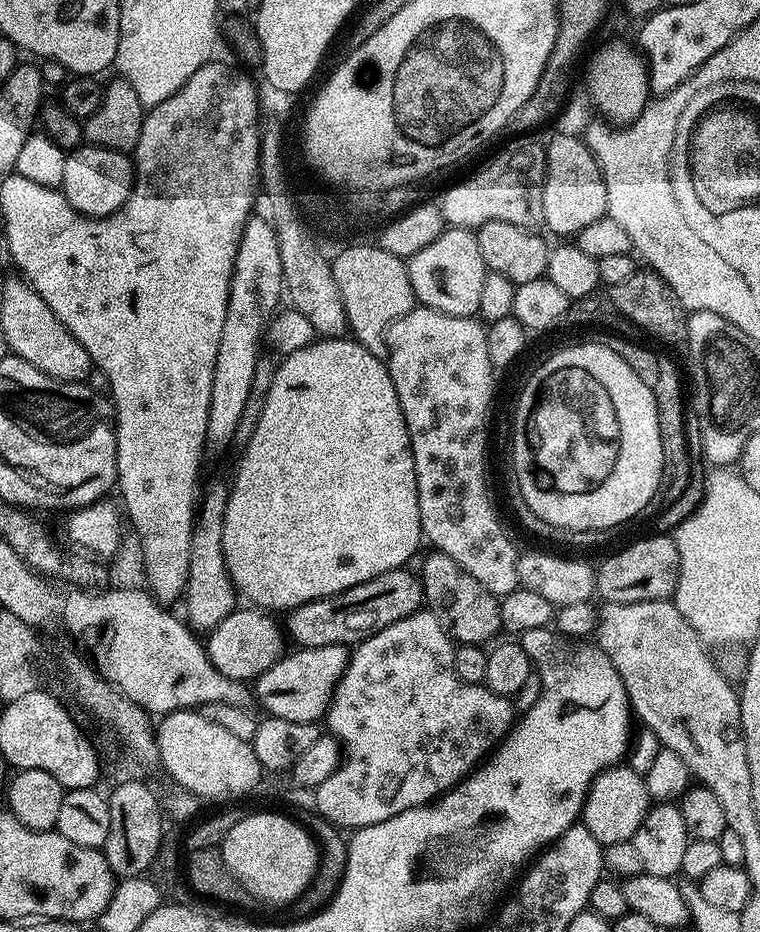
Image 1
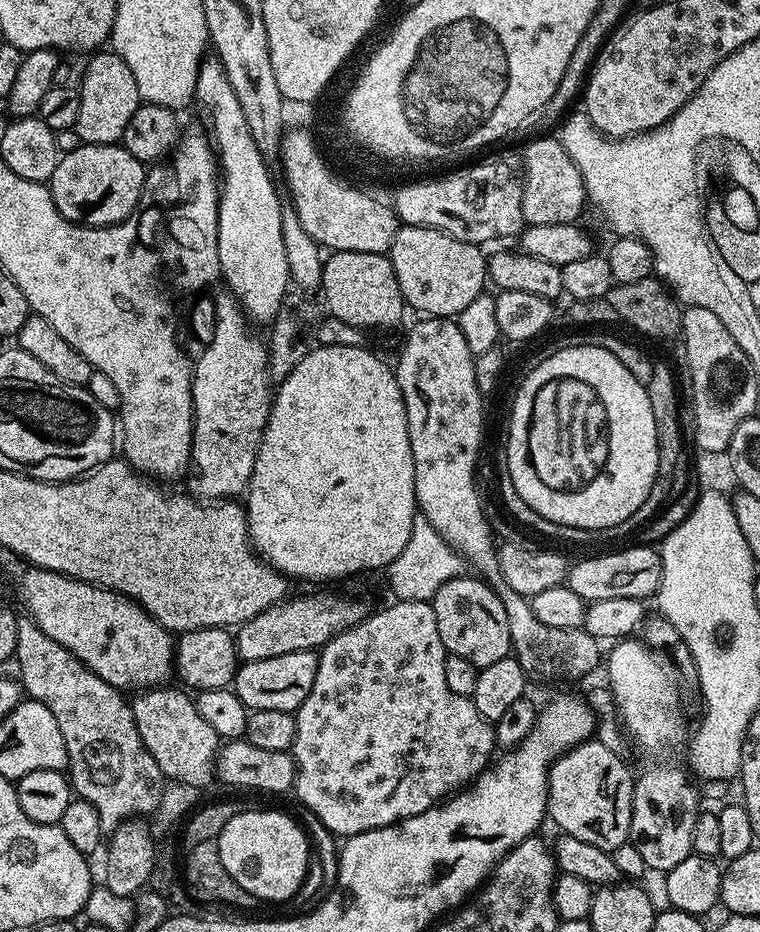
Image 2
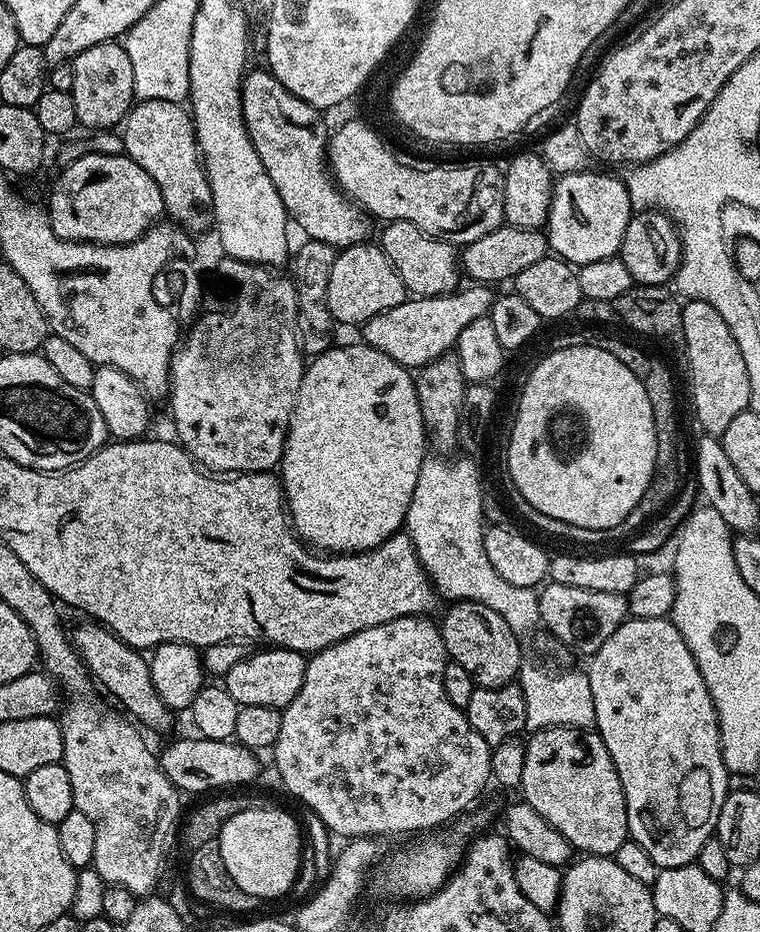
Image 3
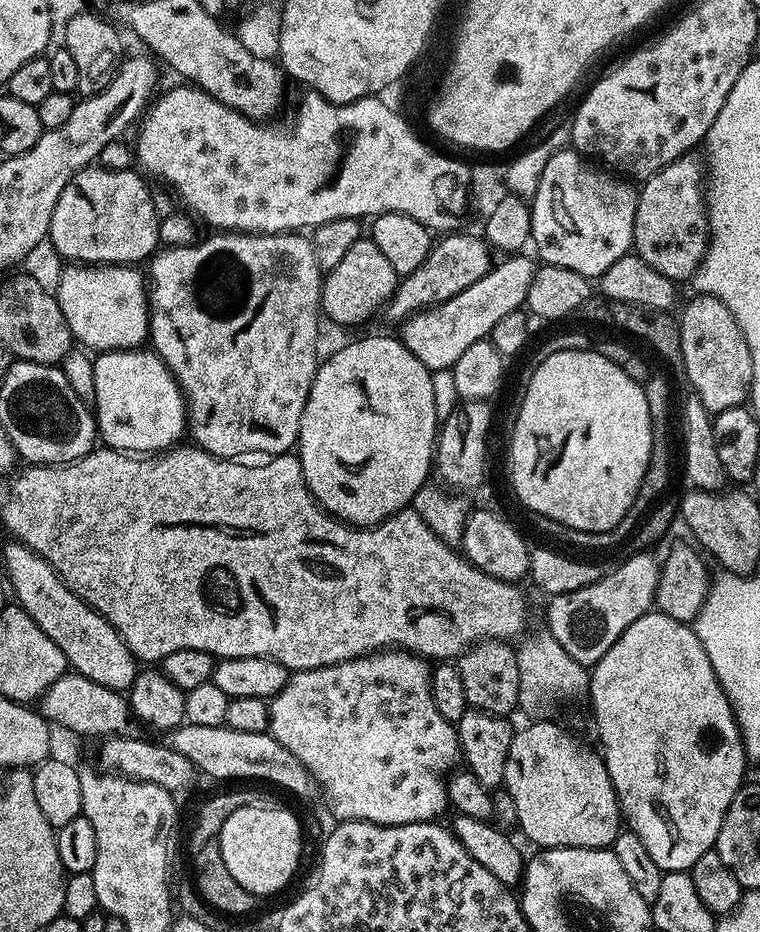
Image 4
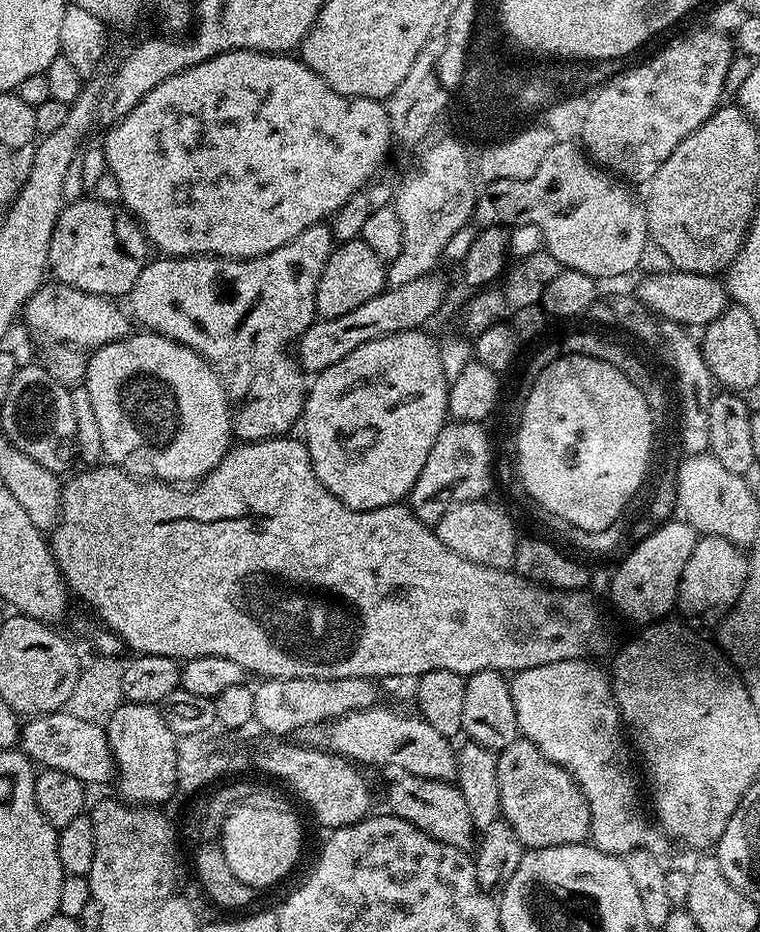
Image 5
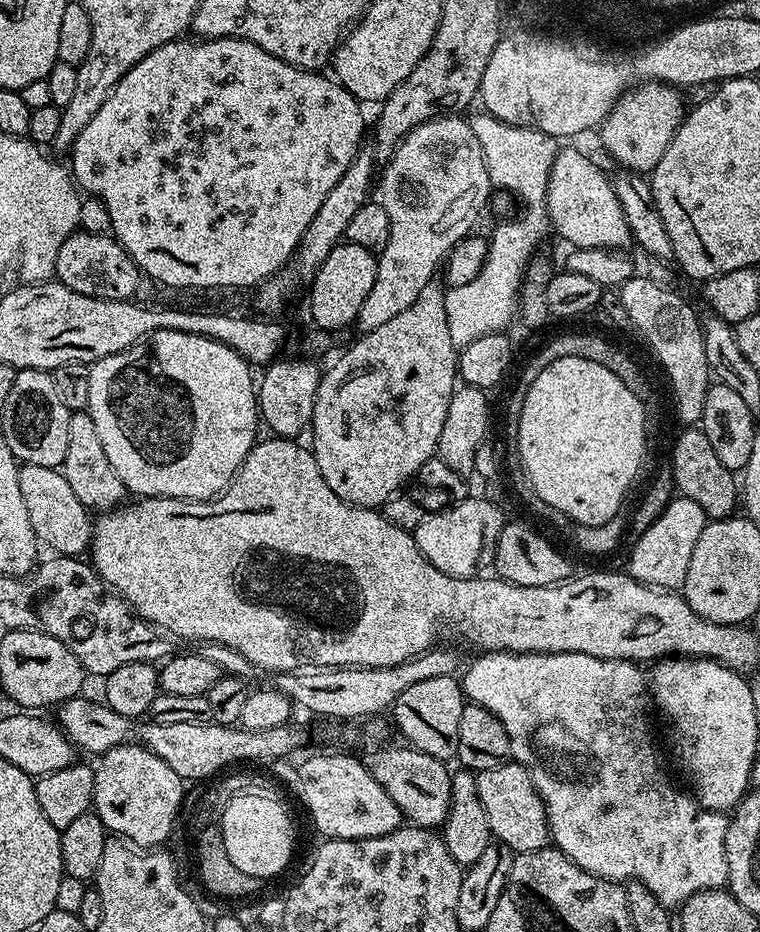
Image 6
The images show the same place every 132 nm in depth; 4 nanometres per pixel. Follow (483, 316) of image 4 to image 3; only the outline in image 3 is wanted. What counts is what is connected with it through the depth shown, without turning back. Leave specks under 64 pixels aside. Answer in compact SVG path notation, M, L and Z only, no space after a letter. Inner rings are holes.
M487 285L468 287L472 288L462 288L442 296L406 298L398 306L375 315L361 325L361 341L394 358L404 368L416 370L424 367L451 351L462 330L476 318L487 315L492 307L494 294Z

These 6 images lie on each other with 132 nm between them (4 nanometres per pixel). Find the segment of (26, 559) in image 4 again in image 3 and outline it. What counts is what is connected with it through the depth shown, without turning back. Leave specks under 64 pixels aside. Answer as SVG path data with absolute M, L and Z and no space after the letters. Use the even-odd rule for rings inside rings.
M99 622L84 623L88 624L80 624L76 629L73 627L70 635L72 645L76 648L77 654L84 659L84 664L88 667L93 681L101 689L104 687L117 700L115 703L139 725L145 726L144 724L146 724L156 732L170 731L174 712L173 709L166 706L166 702L162 700L158 690L154 688L152 675L148 669L149 661L145 657L143 660L140 657L143 655L137 649L131 648L128 644L123 644L103 624Z

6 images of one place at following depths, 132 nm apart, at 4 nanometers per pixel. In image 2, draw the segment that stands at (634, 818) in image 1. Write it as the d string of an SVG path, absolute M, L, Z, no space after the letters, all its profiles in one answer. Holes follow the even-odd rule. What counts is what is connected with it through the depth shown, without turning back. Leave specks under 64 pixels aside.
M589 738L583 744L564 753L550 769L548 781L548 810L550 820L560 827L559 831L566 836L573 836L582 842L590 842L590 846L598 846L602 850L612 852L618 846L629 843L632 831L632 803L634 802L634 772L624 765L621 753L608 749L596 738Z

